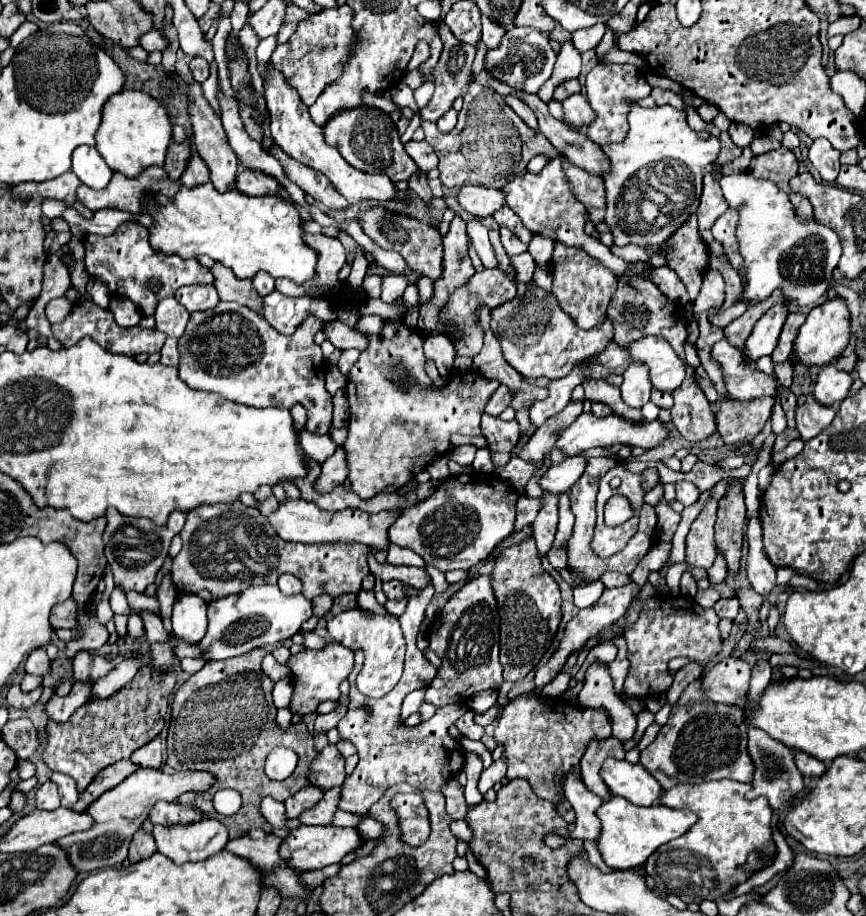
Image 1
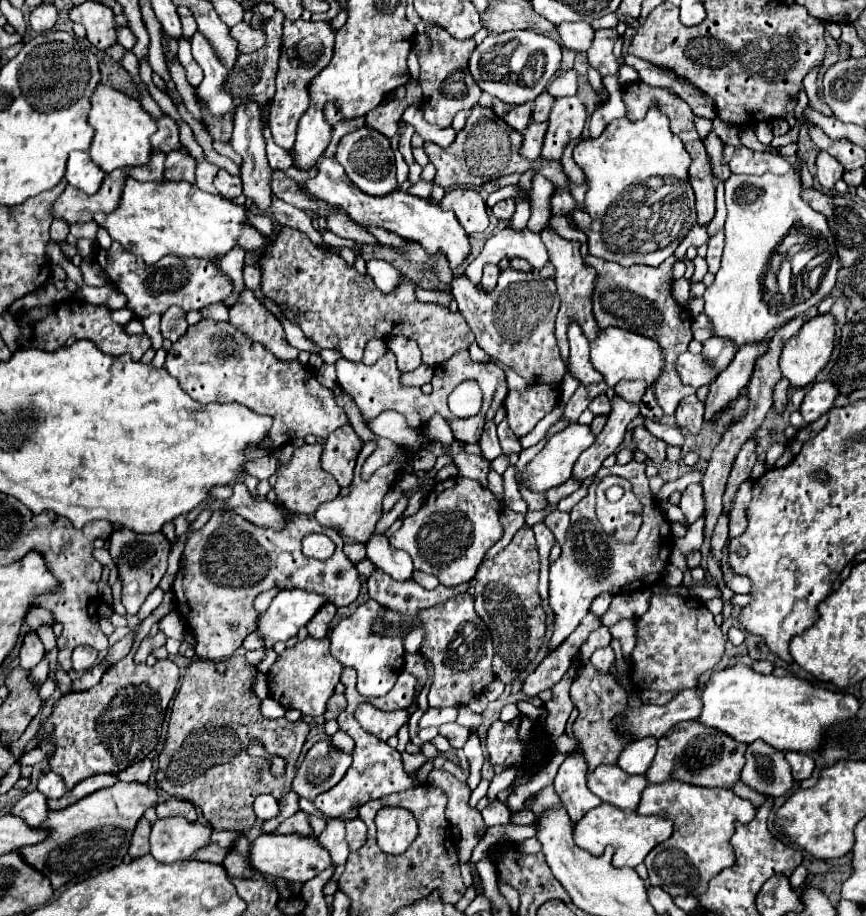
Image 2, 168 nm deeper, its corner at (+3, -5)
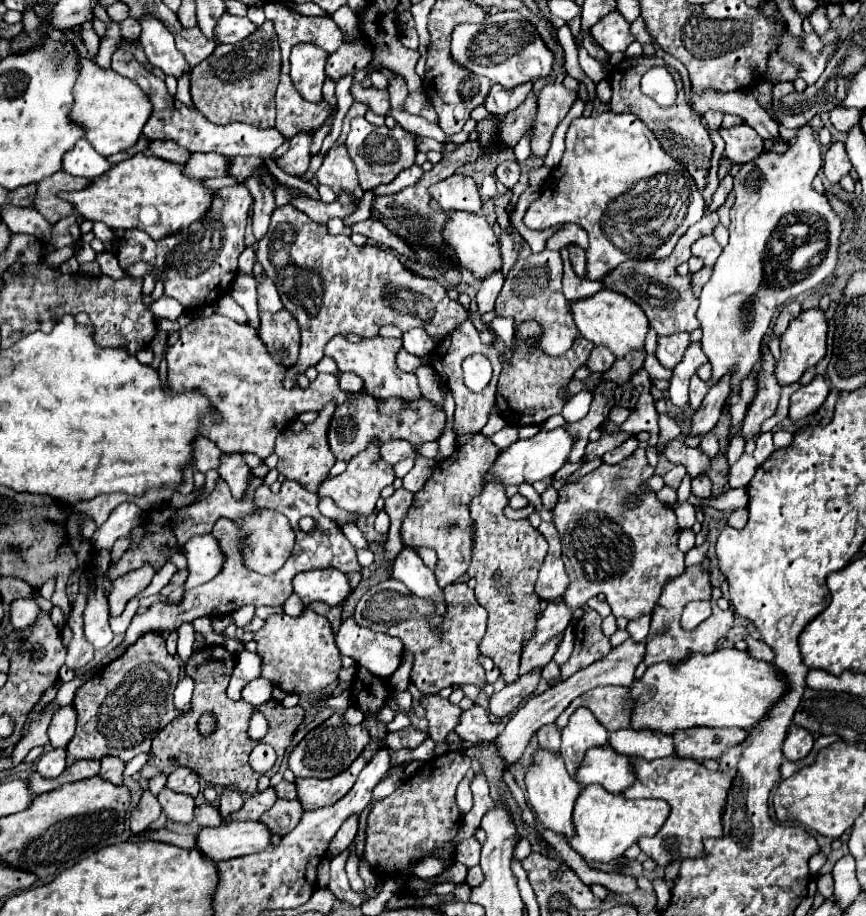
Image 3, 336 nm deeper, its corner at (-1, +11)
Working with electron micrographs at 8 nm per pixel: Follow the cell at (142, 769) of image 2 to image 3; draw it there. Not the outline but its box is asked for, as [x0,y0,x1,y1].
[99,756,125,784]

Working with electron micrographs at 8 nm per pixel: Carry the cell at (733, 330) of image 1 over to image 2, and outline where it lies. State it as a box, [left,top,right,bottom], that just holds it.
[703,336,737,372]

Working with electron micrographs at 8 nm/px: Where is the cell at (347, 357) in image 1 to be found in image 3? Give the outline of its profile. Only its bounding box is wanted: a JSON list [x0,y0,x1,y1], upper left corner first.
[257,204,469,388]

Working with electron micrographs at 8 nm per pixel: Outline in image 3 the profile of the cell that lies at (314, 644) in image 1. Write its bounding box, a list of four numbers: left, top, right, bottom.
[281,596,305,616]

